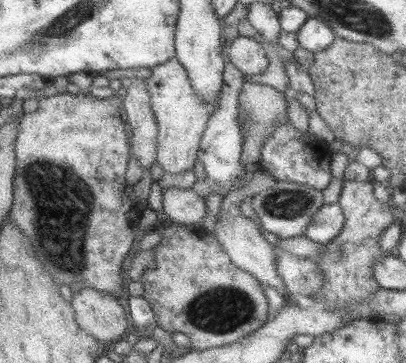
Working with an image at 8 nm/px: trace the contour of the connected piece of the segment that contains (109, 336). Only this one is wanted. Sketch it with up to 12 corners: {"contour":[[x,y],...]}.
{"contour":[[85,287],[69,301],[80,329],[113,344],[127,327],[115,296]]}

